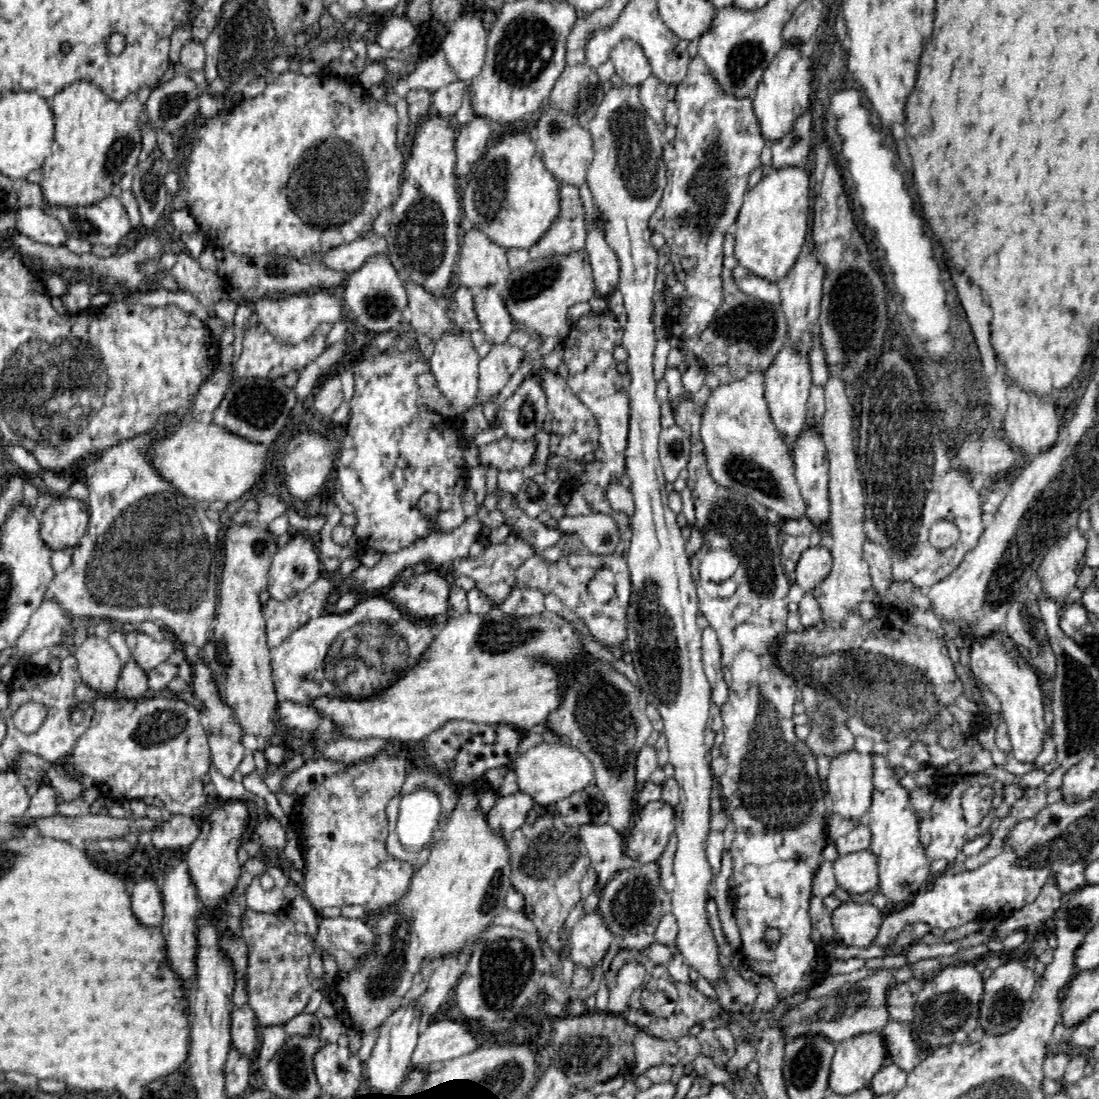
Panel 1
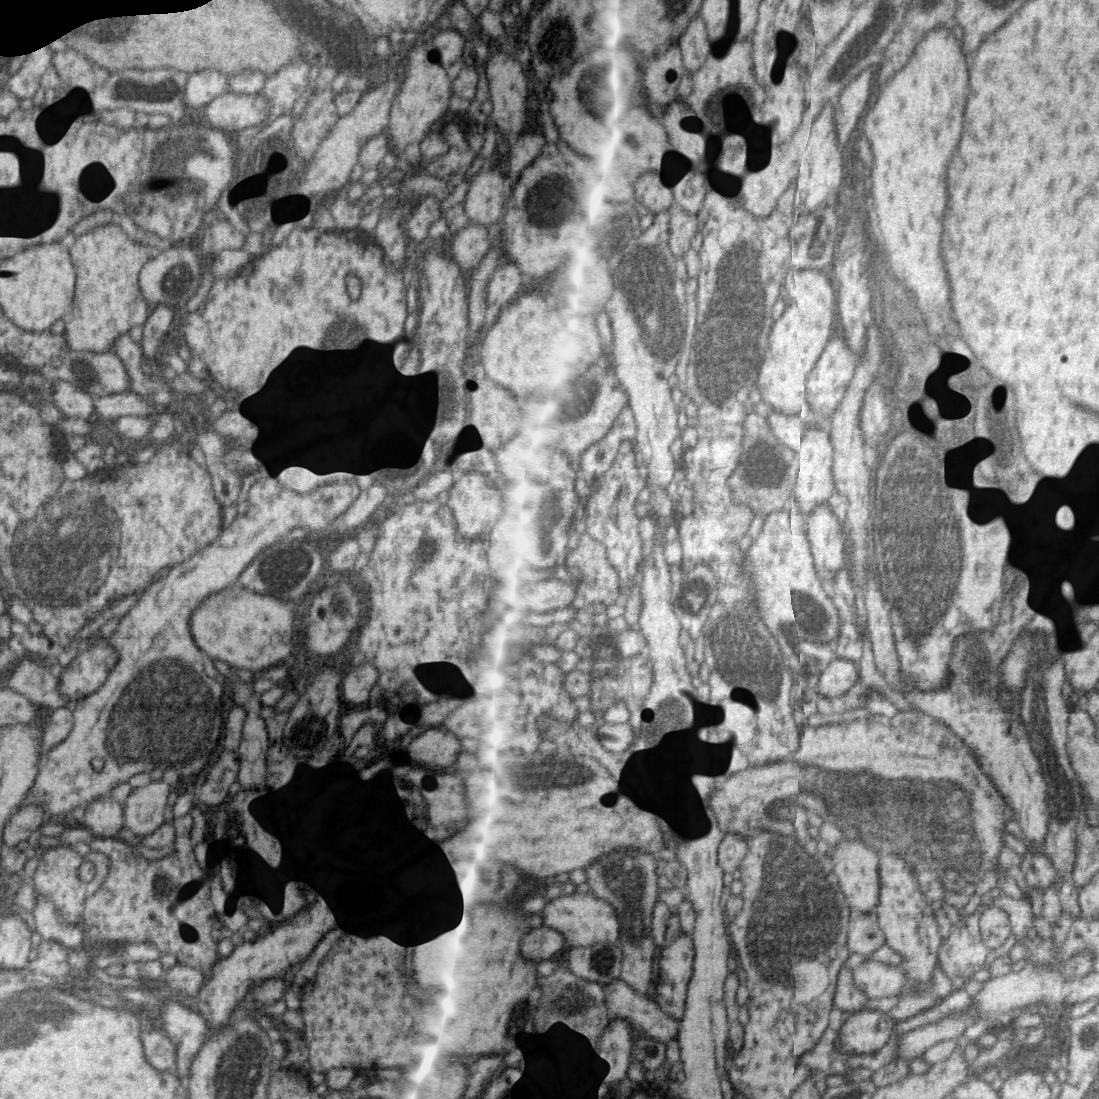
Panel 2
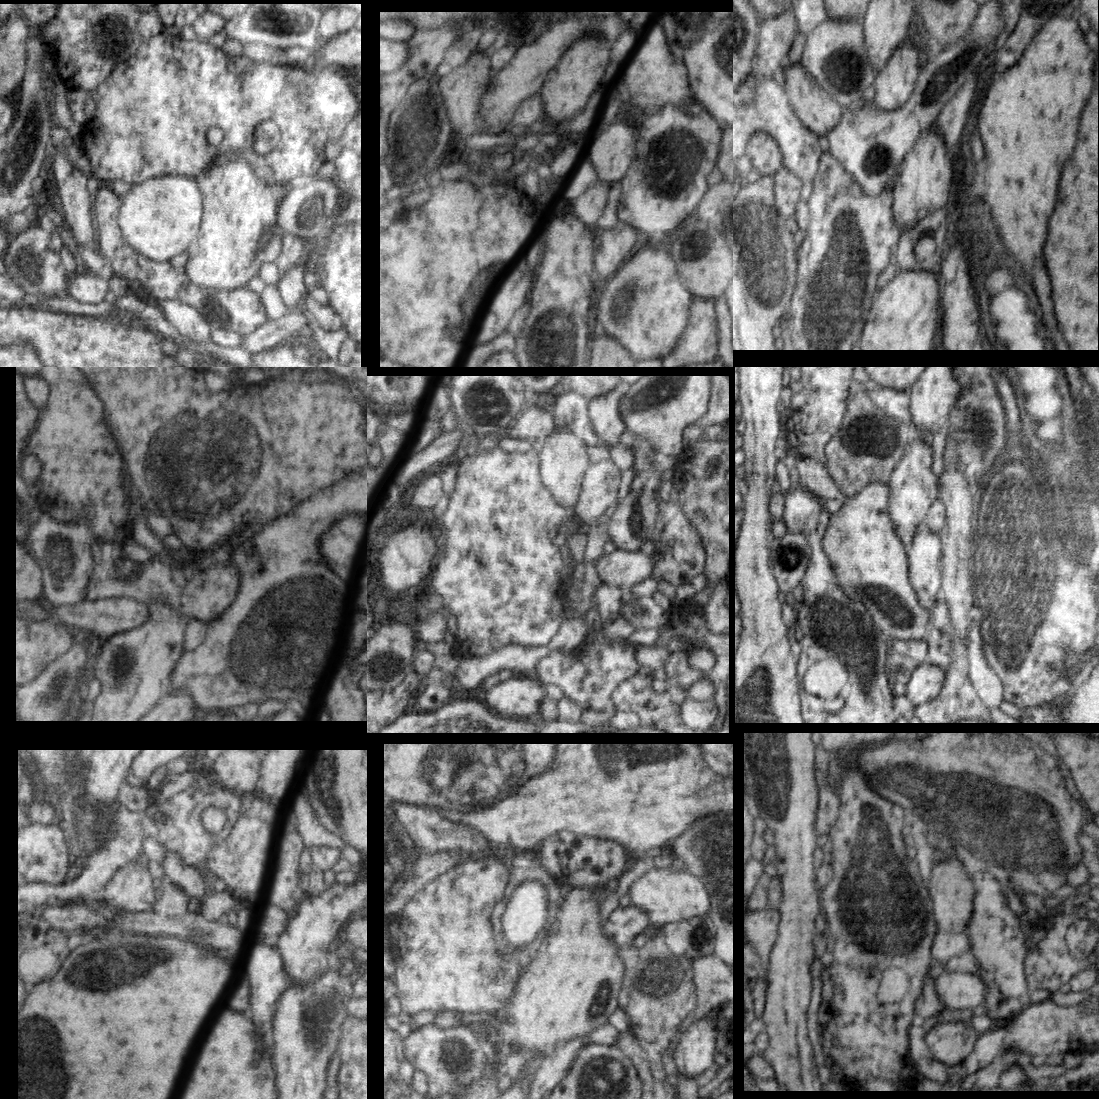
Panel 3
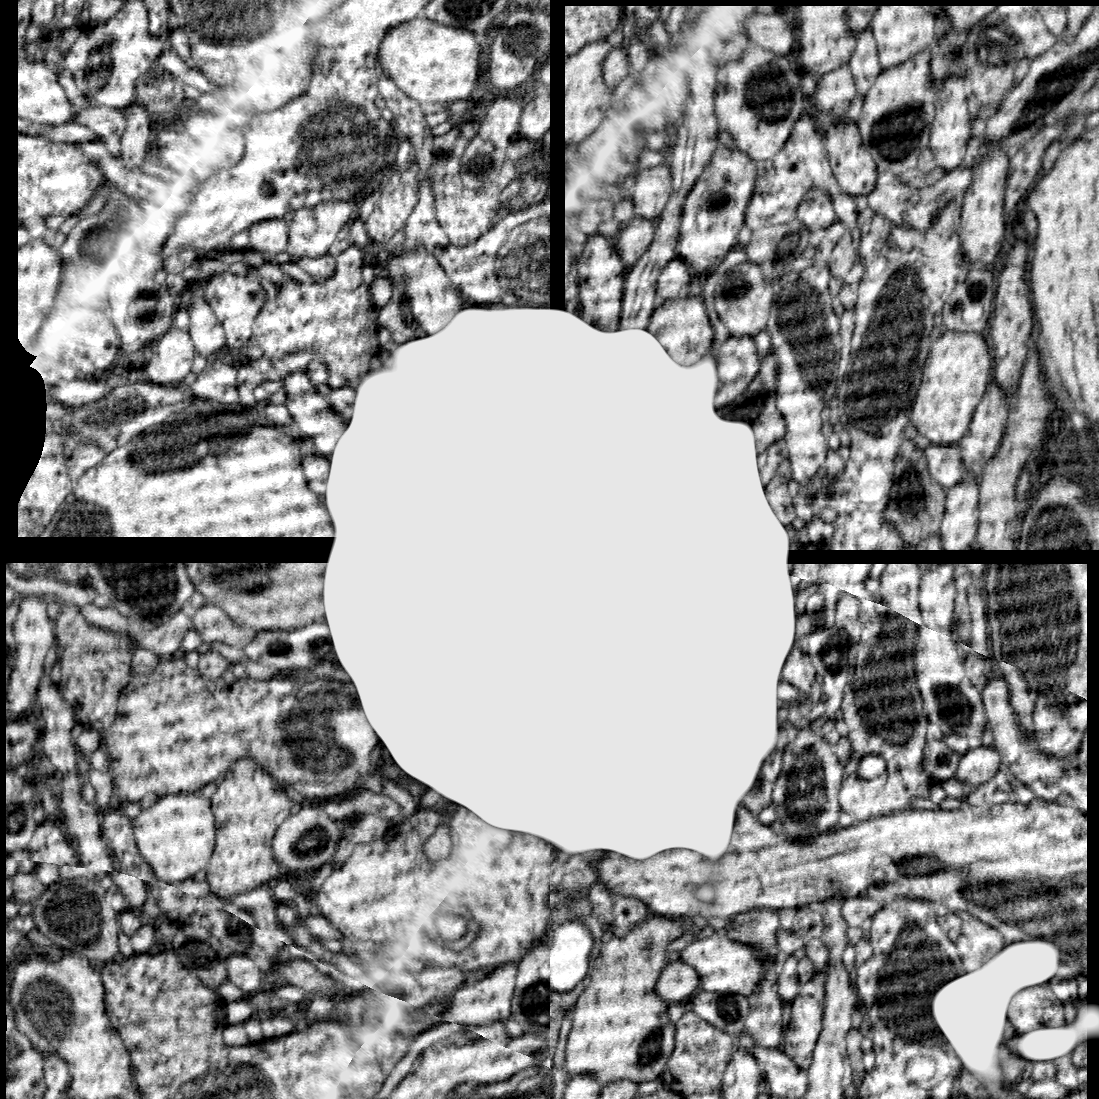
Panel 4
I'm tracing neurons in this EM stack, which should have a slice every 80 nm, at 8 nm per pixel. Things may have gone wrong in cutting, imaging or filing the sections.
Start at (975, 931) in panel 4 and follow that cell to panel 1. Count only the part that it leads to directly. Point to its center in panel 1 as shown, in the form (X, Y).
(850, 789)

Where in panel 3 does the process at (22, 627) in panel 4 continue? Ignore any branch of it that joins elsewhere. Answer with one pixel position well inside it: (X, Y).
(5, 54)

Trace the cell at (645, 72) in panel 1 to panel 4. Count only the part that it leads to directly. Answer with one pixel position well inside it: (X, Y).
(815, 210)

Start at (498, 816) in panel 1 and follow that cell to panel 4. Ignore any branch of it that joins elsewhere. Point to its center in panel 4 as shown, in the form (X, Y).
(677, 982)

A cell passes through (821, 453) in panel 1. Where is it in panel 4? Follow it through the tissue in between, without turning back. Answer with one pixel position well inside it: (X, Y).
(937, 598)

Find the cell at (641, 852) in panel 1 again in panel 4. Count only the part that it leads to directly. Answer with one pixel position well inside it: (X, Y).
(803, 1032)

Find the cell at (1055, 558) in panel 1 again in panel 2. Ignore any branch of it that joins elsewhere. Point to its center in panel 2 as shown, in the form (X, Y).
(1088, 654)

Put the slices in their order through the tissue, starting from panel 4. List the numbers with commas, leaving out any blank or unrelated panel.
4, 2, 3, 1

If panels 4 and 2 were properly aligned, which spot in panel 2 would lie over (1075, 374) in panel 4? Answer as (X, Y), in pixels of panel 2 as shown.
(921, 300)

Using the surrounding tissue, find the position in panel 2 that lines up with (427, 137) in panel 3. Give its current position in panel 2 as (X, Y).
(275, 188)

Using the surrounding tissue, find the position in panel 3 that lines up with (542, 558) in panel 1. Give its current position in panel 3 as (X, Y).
(642, 675)

